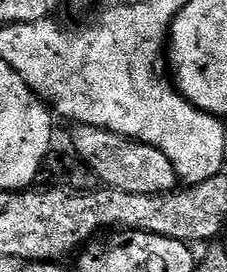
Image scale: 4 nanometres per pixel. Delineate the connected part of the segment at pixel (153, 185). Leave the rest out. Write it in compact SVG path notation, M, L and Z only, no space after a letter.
M75 124L73 129L74 134L70 137L71 143L74 144L73 152L94 172L95 178L105 188L132 191L132 195L148 195L173 193L179 184L172 163L168 163L168 155L164 155L164 151L156 151L156 147L148 143L116 135L100 127Z

